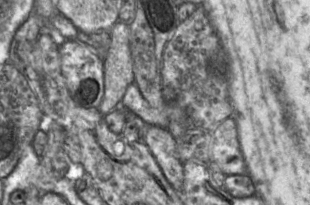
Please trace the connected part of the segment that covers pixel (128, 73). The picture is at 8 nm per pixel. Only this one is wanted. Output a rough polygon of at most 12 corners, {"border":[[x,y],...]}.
{"border":[[118,21],[109,30],[104,57],[105,116],[119,108],[135,81],[130,27]]}

